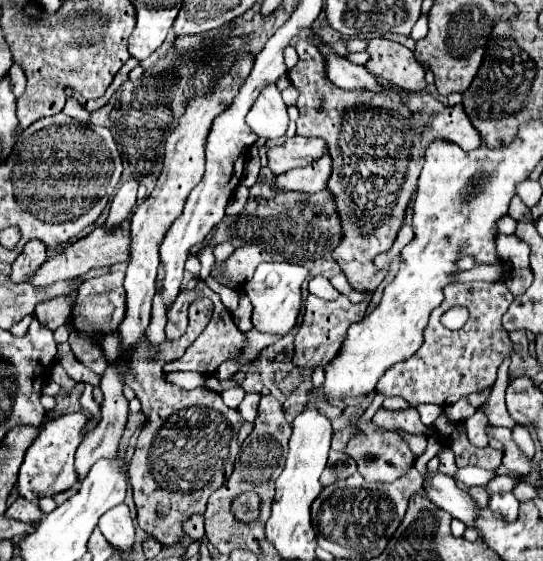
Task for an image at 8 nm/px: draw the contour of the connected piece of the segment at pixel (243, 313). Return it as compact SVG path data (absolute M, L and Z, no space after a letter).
M243 297L243 299L239 299L239 307L233 311L233 321L235 321L235 325L243 331L243 333L247 333L253 325L251 325L251 303L249 303L249 299L247 297Z

